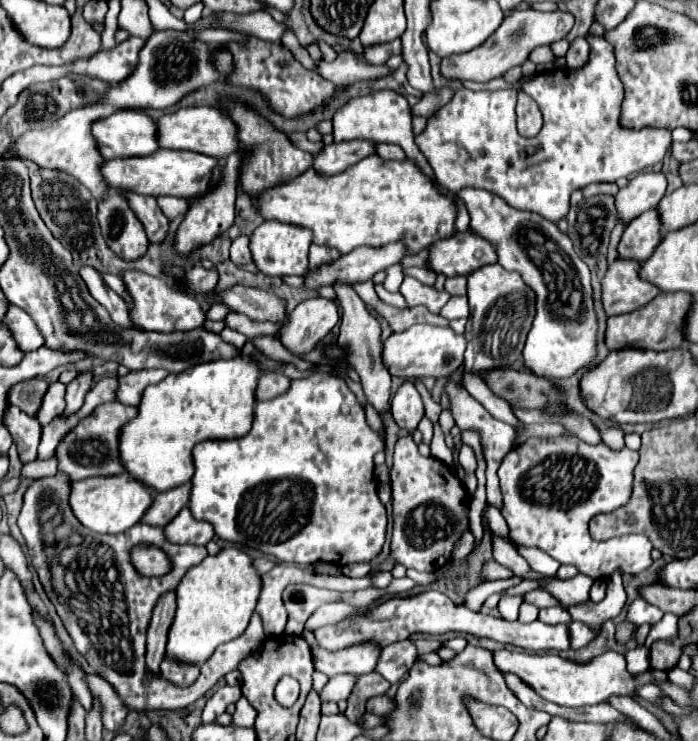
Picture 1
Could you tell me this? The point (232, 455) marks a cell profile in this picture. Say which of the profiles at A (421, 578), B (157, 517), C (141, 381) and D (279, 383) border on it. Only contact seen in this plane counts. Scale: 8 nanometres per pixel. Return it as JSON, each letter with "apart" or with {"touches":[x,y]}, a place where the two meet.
{"A":"apart","B":{"touches":[190,492]},"C":"apart","D":{"touches":[277,395]}}

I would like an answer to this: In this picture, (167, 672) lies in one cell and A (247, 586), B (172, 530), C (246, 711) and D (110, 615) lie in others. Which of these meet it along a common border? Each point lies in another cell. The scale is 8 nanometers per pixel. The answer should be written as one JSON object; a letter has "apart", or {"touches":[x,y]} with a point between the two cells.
{"A":{"touches":[181,662]},"B":"apart","C":"apart","D":{"touches":[176,684]}}

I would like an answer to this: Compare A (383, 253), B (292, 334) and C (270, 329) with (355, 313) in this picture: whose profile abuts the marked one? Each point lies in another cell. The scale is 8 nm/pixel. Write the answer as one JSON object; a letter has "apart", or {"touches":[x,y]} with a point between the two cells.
{"A":{"touches":[343,282]},"B":{"touches":[338,310]},"C":"apart"}

